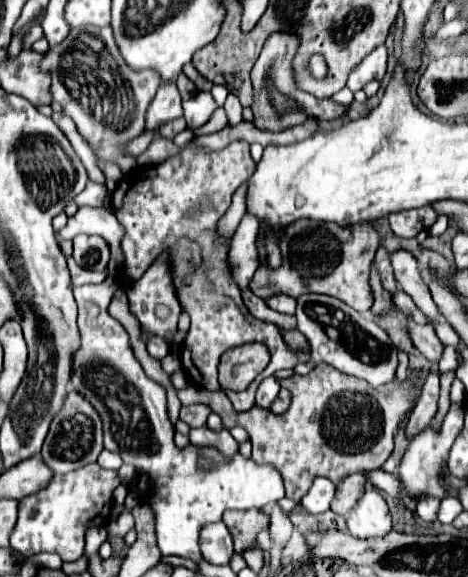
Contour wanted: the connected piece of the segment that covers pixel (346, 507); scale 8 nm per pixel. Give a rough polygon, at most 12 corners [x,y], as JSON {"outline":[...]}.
{"outline":[[362,474],[336,484],[330,510],[346,516],[364,488]]}

